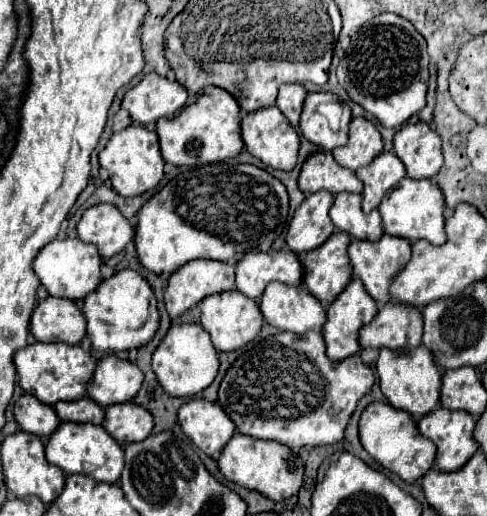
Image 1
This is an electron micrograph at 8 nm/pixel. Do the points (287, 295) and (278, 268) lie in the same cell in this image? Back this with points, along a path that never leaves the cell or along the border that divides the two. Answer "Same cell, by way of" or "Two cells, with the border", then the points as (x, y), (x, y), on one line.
Two cells, with the border (259, 302), (267, 284), (271, 282), (279, 281), (289, 286), (298, 287), (303, 284)

